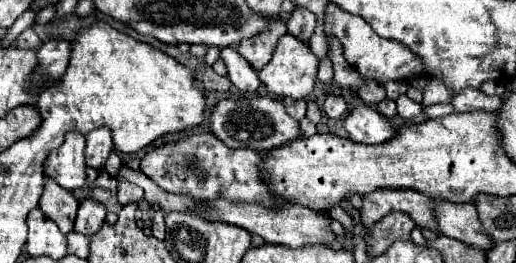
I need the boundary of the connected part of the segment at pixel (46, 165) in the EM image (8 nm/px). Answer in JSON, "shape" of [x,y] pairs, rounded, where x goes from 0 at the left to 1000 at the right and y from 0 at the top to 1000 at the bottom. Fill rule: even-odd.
{"shape":[[[130,502],[126,532],[114,563],[99,570],[99,586],[83,616],[83,662],[103,677],[126,722],[149,722],[165,700],[165,525],[149,502]]]}

